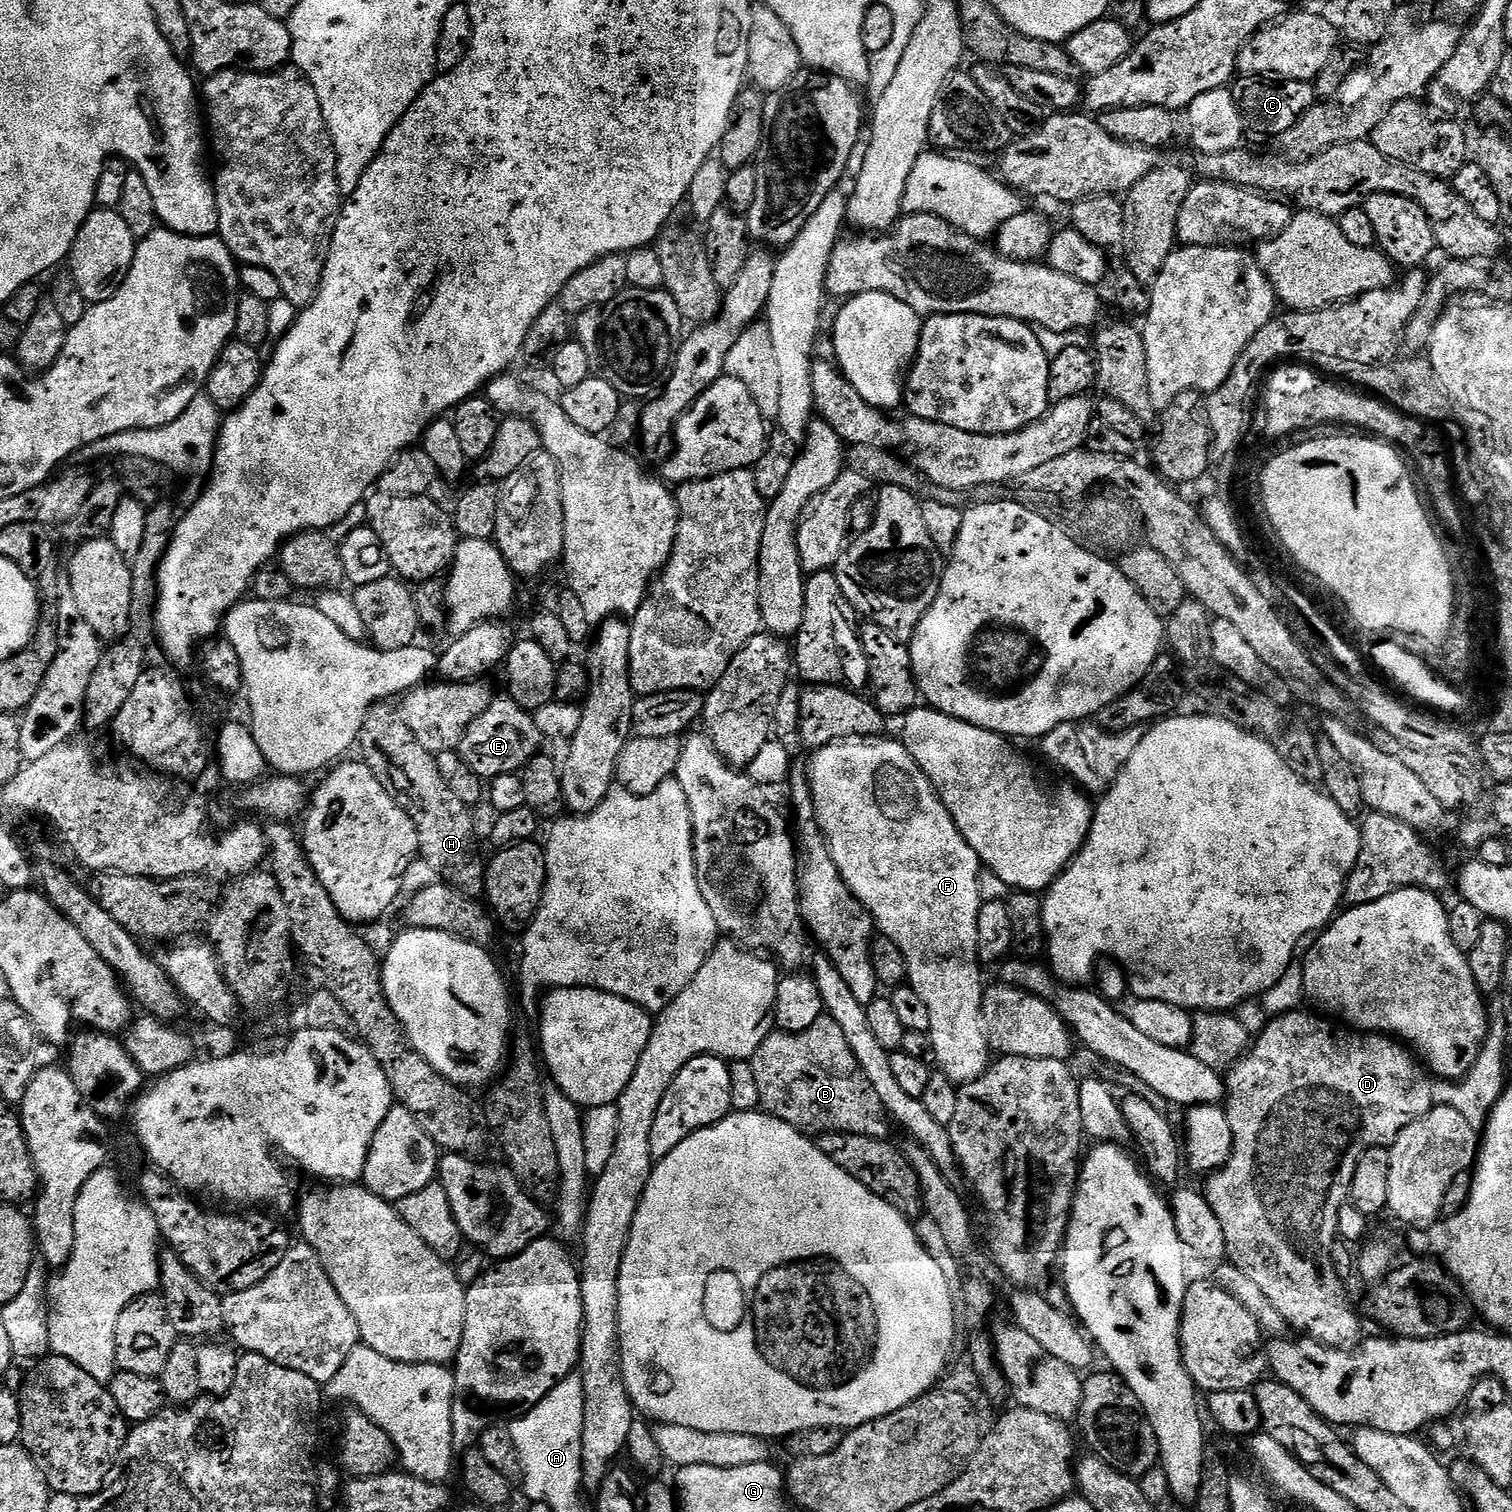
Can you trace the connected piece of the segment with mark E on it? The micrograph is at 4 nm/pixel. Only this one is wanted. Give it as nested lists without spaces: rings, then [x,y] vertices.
[[[507,694],[497,695],[490,706],[460,737],[460,756],[481,778],[501,776],[507,772],[519,773],[525,764],[541,751],[540,744],[545,738],[538,730],[532,713],[528,712],[518,702],[514,702]]]

